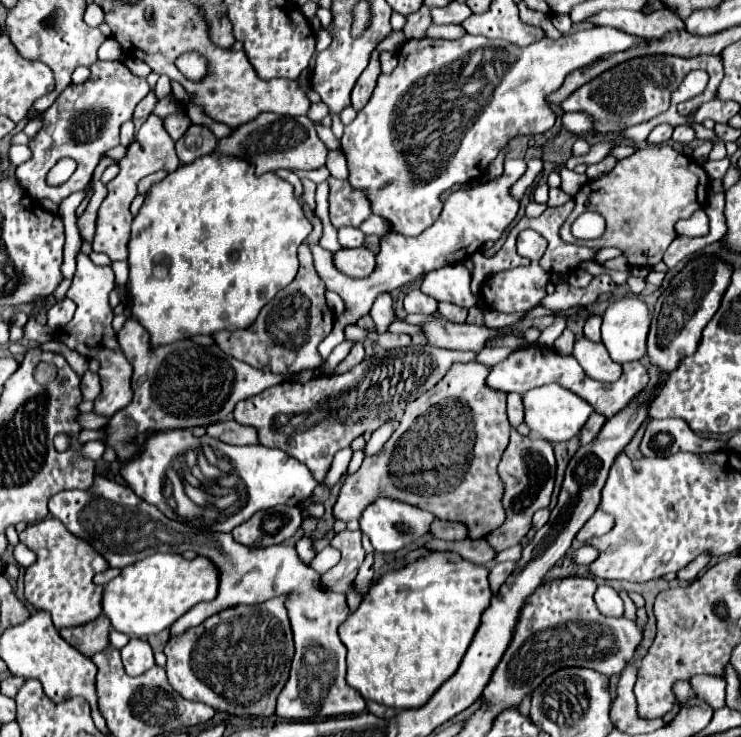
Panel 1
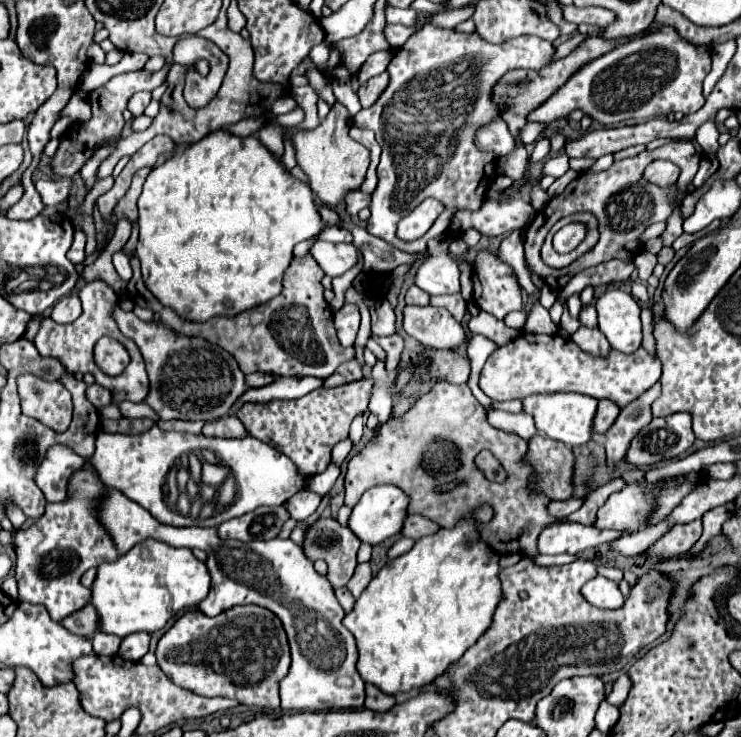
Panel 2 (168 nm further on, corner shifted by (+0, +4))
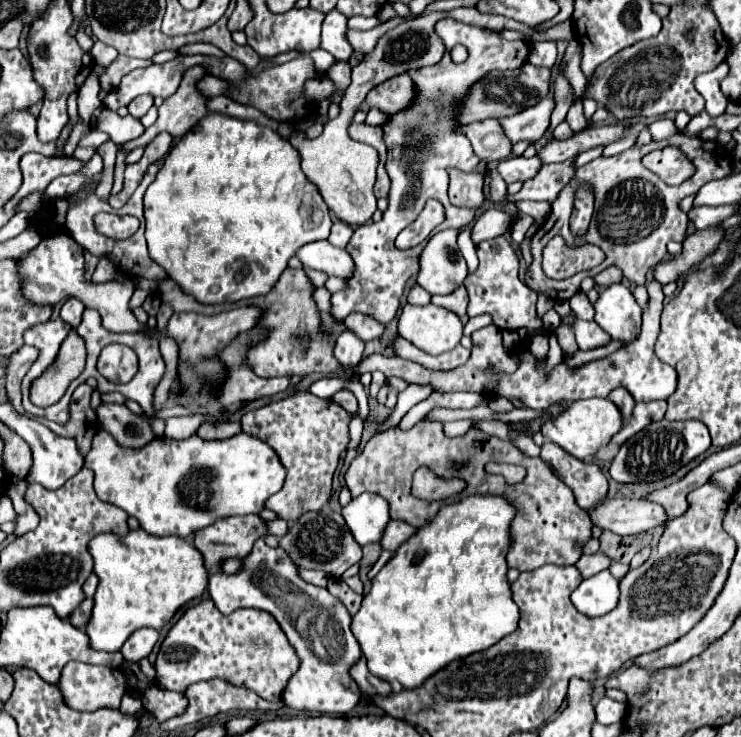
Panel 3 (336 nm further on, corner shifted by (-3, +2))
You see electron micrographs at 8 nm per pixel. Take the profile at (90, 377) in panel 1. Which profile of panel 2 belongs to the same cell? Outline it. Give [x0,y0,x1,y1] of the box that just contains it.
[87,383,113,409]

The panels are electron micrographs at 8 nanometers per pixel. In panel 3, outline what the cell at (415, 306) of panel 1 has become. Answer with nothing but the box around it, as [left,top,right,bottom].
[408,285,430,305]

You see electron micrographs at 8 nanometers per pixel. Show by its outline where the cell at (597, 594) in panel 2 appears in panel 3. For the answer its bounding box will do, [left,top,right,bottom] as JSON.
[572,571,620,617]

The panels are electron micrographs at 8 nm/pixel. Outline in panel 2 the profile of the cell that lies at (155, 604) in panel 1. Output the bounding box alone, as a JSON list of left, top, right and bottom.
[91,539,211,637]

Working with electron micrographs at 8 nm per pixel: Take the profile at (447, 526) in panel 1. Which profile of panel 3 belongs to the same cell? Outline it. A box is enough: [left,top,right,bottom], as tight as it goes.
[382,521,418,551]

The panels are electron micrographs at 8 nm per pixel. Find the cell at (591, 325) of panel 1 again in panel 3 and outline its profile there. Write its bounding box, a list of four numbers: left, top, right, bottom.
[570,293,594,321]

